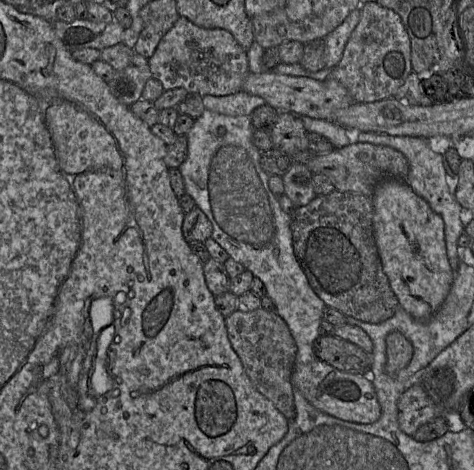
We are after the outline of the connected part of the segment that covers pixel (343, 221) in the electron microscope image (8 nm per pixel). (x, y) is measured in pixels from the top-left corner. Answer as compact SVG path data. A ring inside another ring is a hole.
M334 190L327 195L316 196L307 205L297 207L295 212L291 215L291 231L295 256L307 277L310 286L318 295L318 297L325 303L325 305L327 307L337 309L345 316L351 316L355 319L370 324L379 324L388 320L395 314L399 307L399 301L389 284L387 275L383 270L382 262L374 236L373 215L374 205L371 196Z

